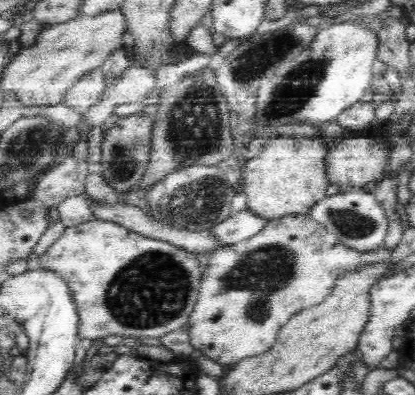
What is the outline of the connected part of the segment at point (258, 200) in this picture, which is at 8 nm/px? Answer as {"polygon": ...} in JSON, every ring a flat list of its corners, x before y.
{"polygon":[[275,138,263,144,267,156,243,162,241,184,247,195,247,209,266,220,287,214,310,214,311,207,321,201,329,186,325,168,327,146,321,138,295,142,295,138]]}

